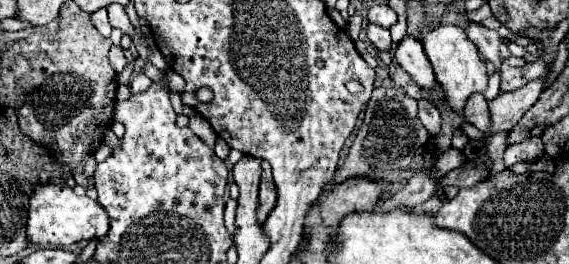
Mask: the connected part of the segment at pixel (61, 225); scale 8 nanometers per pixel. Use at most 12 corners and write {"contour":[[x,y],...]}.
{"contour":[[36,187],[26,235],[72,245],[108,235],[106,209],[70,187]]}

